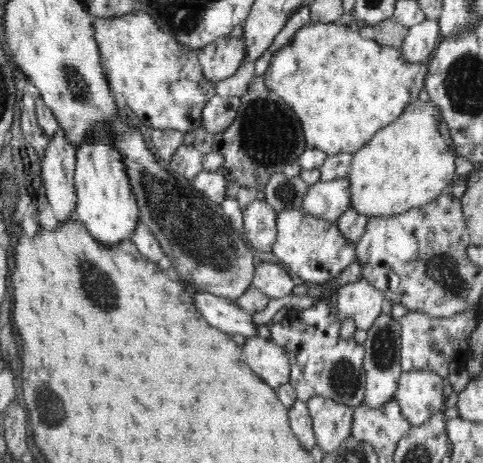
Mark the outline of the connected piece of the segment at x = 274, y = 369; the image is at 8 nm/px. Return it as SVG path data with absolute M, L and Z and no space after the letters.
M256 334L248 337L241 348L247 365L272 388L289 382L289 358L281 346Z

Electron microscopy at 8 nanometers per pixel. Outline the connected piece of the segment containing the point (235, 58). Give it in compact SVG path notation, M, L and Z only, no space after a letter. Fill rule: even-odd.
M218 37L204 49L196 51L204 76L213 83L230 78L244 64L244 37Z

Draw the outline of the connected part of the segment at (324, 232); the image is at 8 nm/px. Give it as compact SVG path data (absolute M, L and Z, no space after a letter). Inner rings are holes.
M298 207L277 213L275 225L277 237L272 252L288 274L298 282L307 285L309 282L328 282L348 270L356 260L354 243L340 233L337 221L326 221L324 217L318 217L316 214L304 213L304 210Z

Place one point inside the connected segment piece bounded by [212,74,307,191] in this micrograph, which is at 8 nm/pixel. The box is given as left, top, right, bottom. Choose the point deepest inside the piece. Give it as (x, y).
(266, 135)

